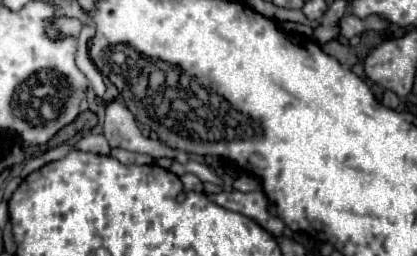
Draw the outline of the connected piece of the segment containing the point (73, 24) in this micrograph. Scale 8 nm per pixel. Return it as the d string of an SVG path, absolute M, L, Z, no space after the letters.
M53 18L53 24L49 26L47 36L51 40L55 38L65 38L65 36L73 36L77 38L81 32L81 22L77 18Z

